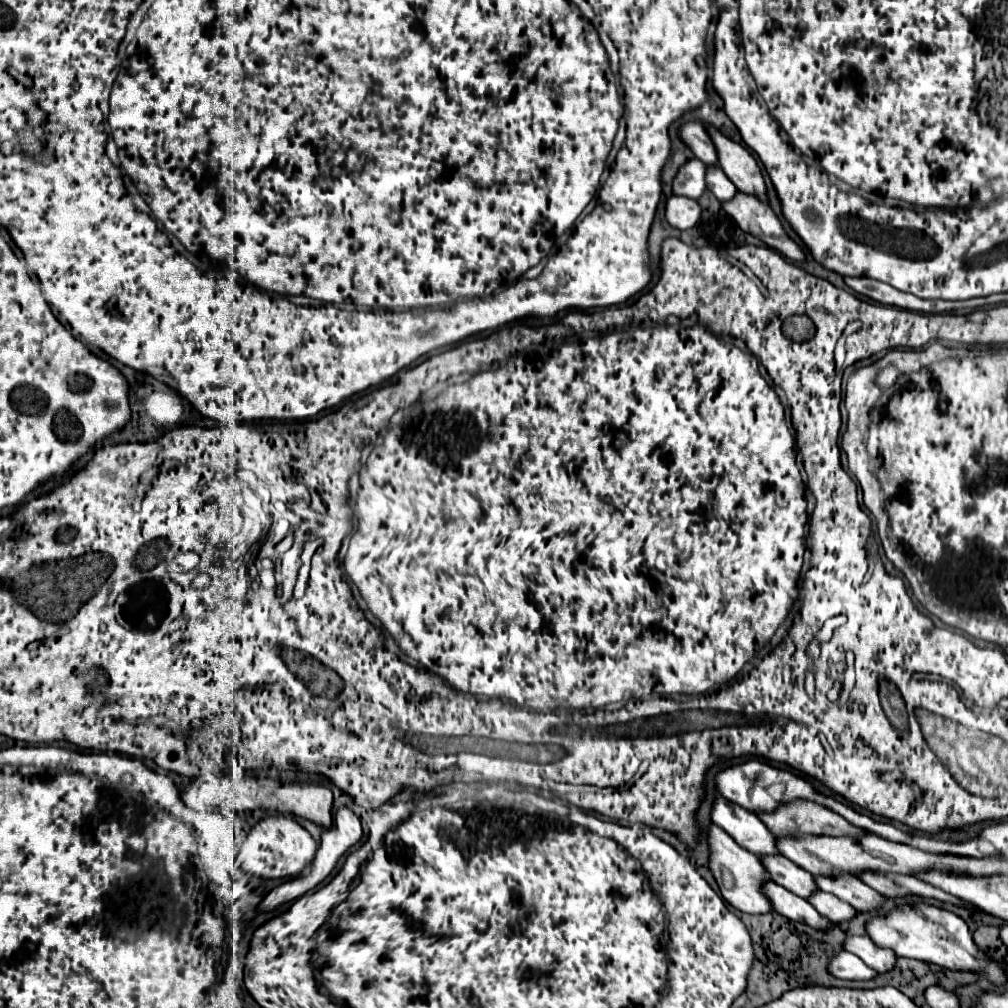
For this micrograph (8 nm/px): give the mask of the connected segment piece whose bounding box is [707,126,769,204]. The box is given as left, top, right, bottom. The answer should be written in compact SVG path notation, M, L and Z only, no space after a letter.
M711 126L707 130L717 148L717 154L721 160L721 170L729 176L729 180L737 186L737 190L743 194L749 194L749 196L757 196L757 200L769 204L767 186L765 186L757 160L741 144L725 138L719 130L715 130Z

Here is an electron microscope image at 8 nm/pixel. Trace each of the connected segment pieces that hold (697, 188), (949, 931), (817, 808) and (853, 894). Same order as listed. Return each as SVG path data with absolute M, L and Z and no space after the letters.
M693 158L689 160L685 166L679 168L675 180L673 180L673 194L677 196L687 196L687 198L701 198L703 192L707 190L707 166Z
M925 902L901 904L897 908L891 908L887 914L869 918L865 932L877 946L891 948L897 956L923 960L927 964L937 964L949 970L975 970L981 976L989 978L993 984L1001 984L1005 980L1005 974L997 964L985 962L985 956L975 946L965 920L949 910Z
M795 800L777 806L773 812L759 814L773 834L829 834L829 836L861 836L861 828L853 828L845 818L827 806L811 800Z
M823 874L823 876L813 876L813 880L817 882L819 890L831 892L837 898L849 902L855 910L867 912L873 910L877 906L883 904L883 896L879 892L875 892L873 888L869 888L867 884L863 884L859 878L849 876L849 874Z

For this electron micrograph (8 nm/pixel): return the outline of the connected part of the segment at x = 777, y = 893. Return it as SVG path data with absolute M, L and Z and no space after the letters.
M769 880L763 886L763 894L769 898L773 910L779 912L781 916L789 918L789 920L805 922L805 924L809 924L817 930L825 930L825 928L829 928L829 924L833 924L831 920L823 918L807 900L801 900L801 898L793 896L793 892L785 890L783 886L775 884L773 880Z

